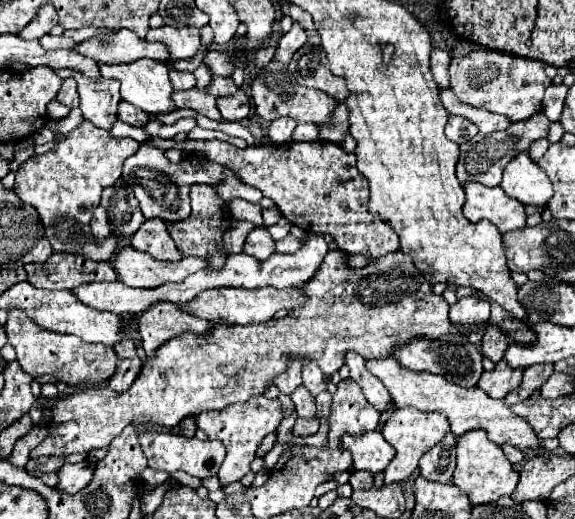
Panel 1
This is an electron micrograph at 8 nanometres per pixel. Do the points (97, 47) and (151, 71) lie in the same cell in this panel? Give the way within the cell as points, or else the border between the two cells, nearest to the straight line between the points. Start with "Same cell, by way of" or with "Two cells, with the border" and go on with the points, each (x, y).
Two cells, with the border (97, 63), (123, 64), (135, 62), (140, 58), (151, 58), (156, 62), (161, 62), (163, 63), (163, 65), (167, 65)

